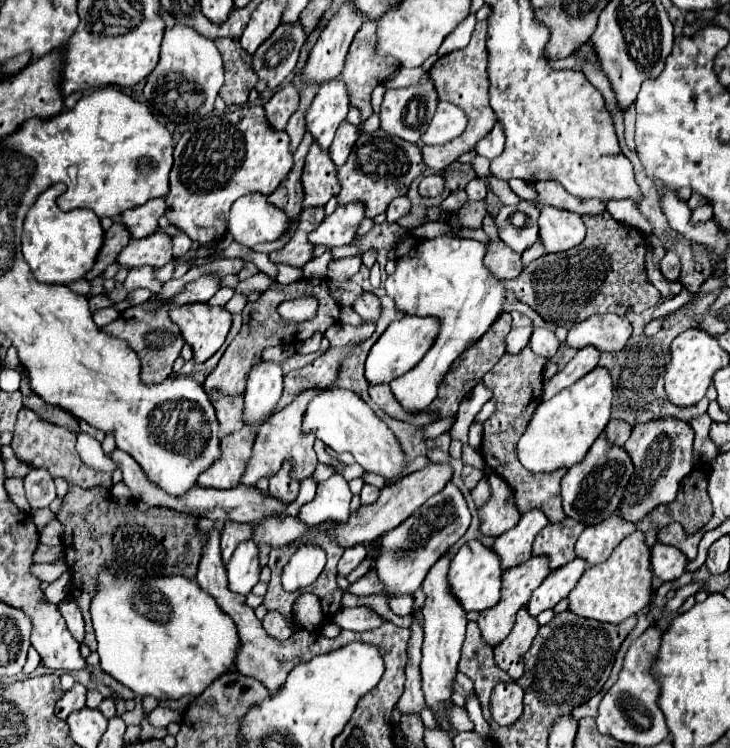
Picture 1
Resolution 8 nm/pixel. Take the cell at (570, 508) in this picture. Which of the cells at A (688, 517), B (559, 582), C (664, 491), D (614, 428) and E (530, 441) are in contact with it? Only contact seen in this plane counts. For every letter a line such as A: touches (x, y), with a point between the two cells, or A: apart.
A: apart
B: apart
C: touches (631, 477)
D: touches (611, 441)
E: touches (586, 452)

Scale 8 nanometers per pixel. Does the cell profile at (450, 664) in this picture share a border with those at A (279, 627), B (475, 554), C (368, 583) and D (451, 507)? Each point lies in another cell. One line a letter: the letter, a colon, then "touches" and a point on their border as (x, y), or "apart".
A: apart
B: touches (452, 590)
C: apart
D: touches (430, 568)

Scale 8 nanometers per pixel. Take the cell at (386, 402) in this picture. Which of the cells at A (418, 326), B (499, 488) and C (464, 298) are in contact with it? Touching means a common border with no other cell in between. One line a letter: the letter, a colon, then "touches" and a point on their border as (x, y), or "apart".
A: touches (379, 383)
B: apart
C: touches (398, 400)

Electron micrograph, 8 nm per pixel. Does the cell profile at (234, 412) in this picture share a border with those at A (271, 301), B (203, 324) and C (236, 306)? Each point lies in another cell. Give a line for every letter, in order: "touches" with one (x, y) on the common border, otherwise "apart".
A: touches (224, 393)
B: apart
C: apart

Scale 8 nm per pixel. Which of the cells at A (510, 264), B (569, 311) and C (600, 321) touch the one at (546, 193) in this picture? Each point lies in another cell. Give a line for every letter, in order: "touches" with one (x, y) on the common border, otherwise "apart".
A: apart
B: touches (594, 214)
C: apart

